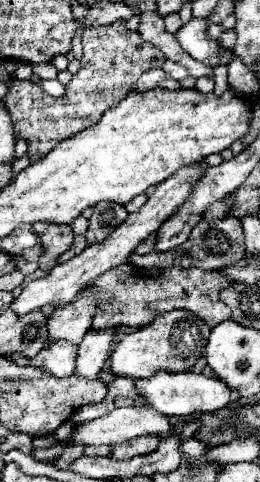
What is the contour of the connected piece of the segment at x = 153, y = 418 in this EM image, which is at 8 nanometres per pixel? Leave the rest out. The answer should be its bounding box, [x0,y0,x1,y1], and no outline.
[32,406,170,462]

